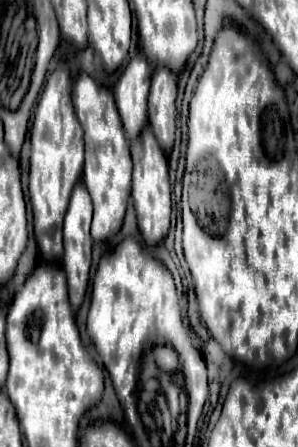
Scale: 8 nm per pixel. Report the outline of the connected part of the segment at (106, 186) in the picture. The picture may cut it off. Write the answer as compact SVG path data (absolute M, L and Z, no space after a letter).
M81 73L77 77L71 99L75 115L85 131L83 183L95 205L91 237L93 241L107 241L119 233L129 199L129 173L133 167L129 161L129 141L125 141L125 133L121 133L121 119L117 113L113 93L97 85L87 73Z

